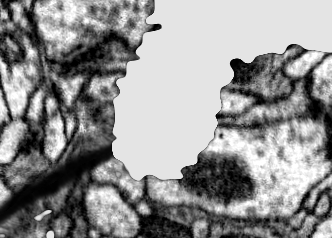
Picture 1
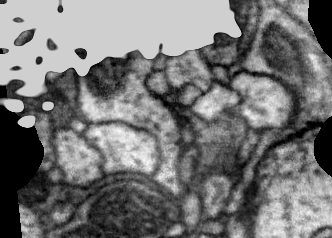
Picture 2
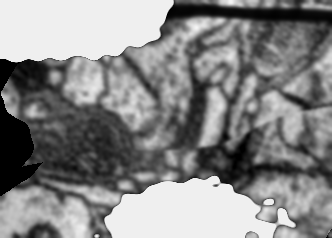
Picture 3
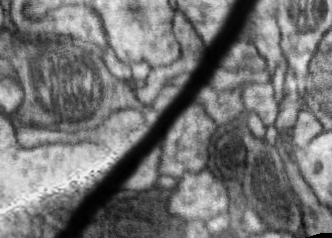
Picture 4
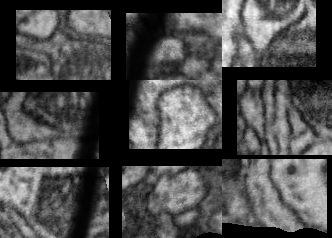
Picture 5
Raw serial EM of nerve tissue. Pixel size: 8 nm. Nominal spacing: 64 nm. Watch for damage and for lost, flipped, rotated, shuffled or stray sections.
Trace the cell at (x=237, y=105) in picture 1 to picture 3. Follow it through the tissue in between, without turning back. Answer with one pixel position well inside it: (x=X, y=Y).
(x=227, y=55)

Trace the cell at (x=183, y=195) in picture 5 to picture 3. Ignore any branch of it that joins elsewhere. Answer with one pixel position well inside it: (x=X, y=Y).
(x=84, y=82)

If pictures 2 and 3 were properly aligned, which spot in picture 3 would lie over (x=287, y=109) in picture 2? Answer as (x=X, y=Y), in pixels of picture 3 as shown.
(x=314, y=136)

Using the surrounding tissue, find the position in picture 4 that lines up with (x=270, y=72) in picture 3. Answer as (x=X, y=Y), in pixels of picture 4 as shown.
(x=106, y=73)

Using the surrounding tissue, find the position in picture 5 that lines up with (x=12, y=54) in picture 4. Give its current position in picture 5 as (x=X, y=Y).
(x=52, y=54)

